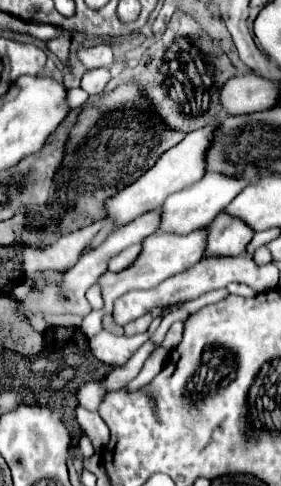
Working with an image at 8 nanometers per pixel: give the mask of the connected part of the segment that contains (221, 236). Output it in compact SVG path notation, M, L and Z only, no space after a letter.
M218 215L208 225L208 247L204 255L240 255L252 241L252 227L232 215Z

